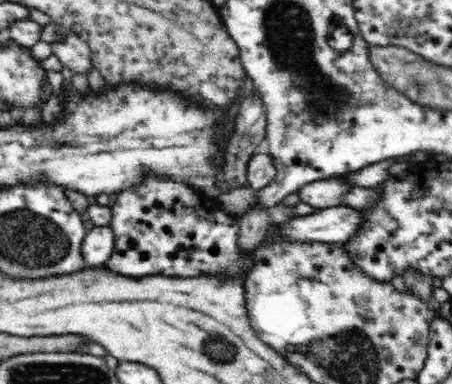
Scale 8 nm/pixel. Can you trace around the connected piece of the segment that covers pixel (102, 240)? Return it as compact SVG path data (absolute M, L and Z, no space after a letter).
M98 227L87 231L81 245L82 255L88 267L102 265L109 260L113 252L114 234L110 227Z

